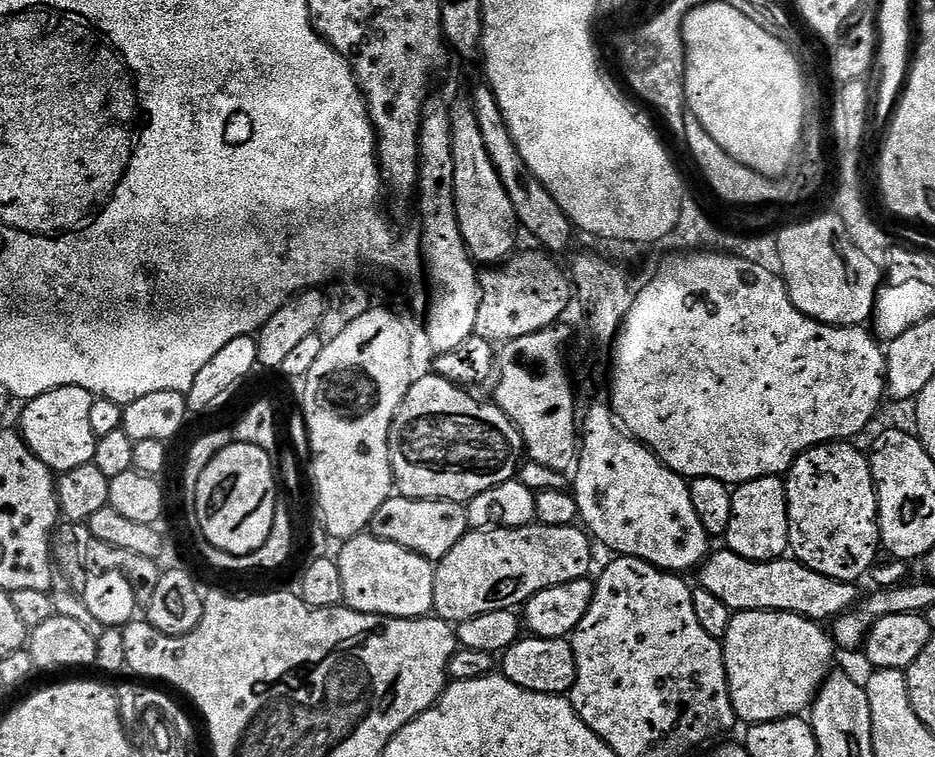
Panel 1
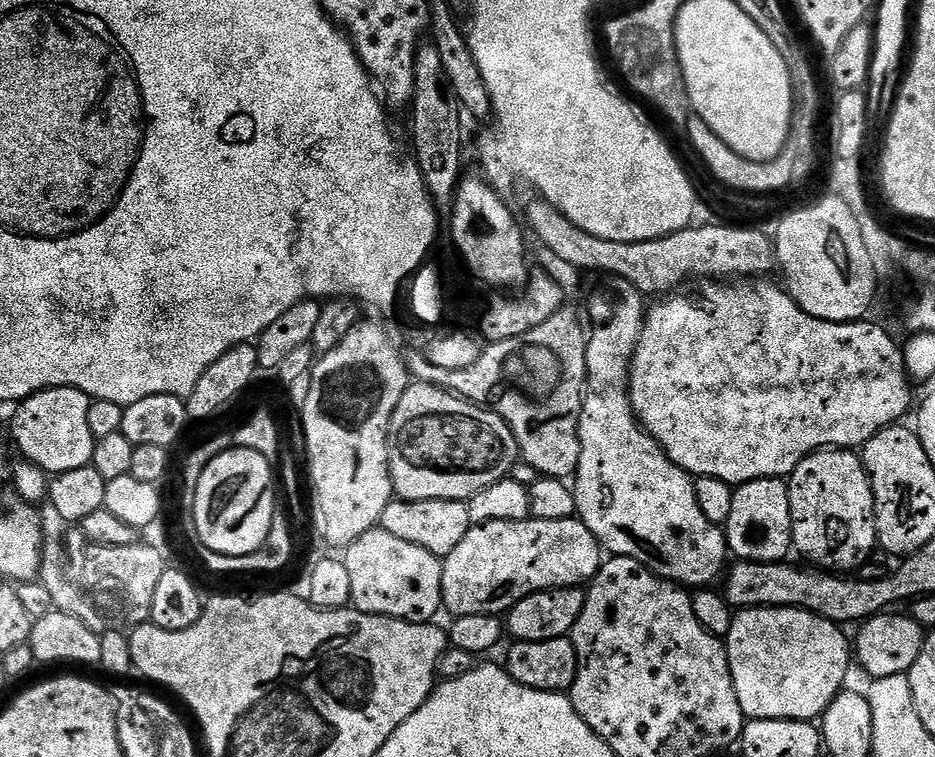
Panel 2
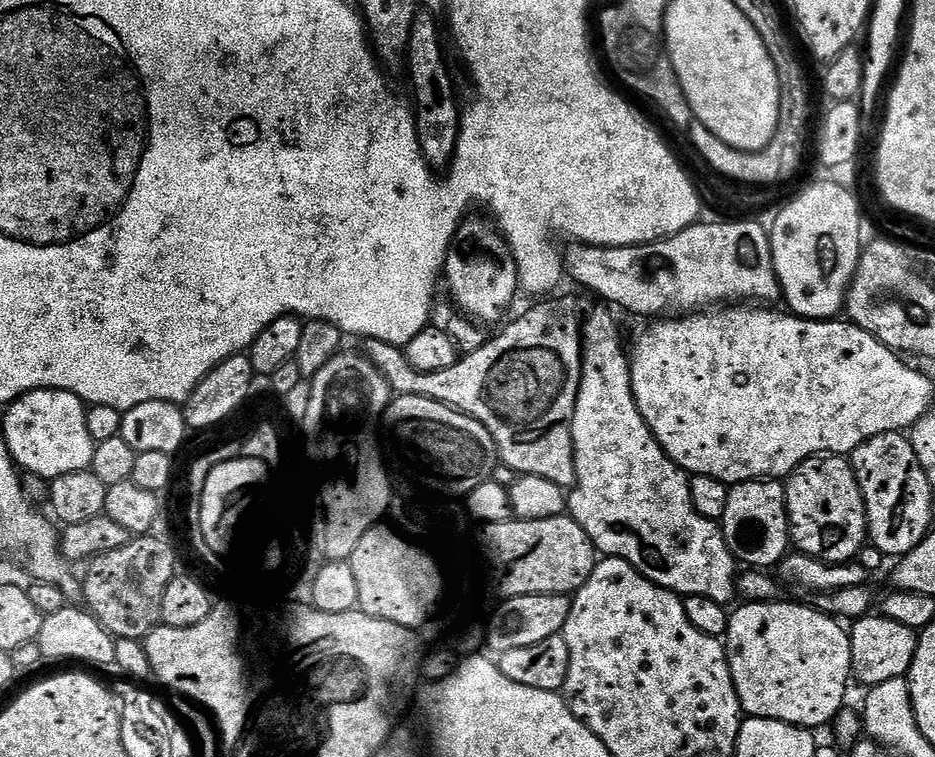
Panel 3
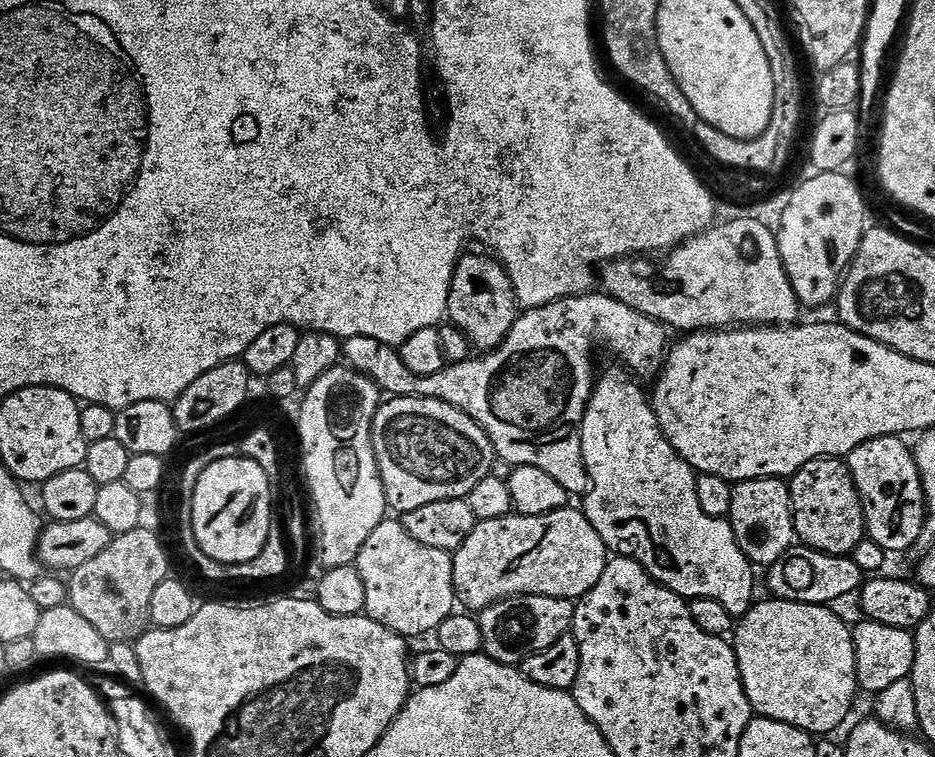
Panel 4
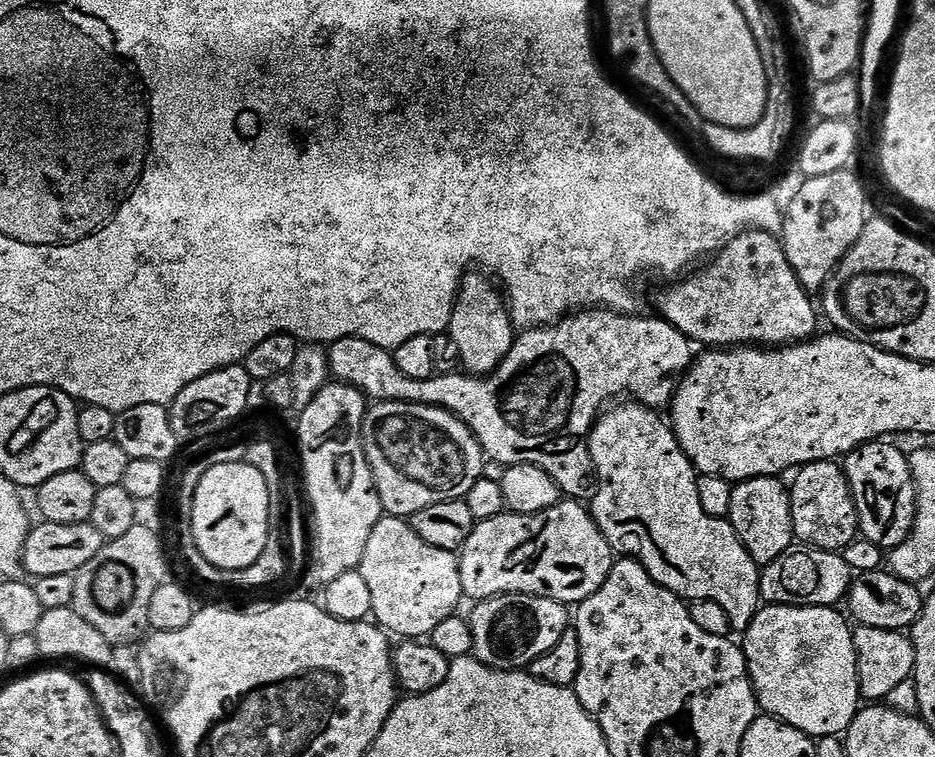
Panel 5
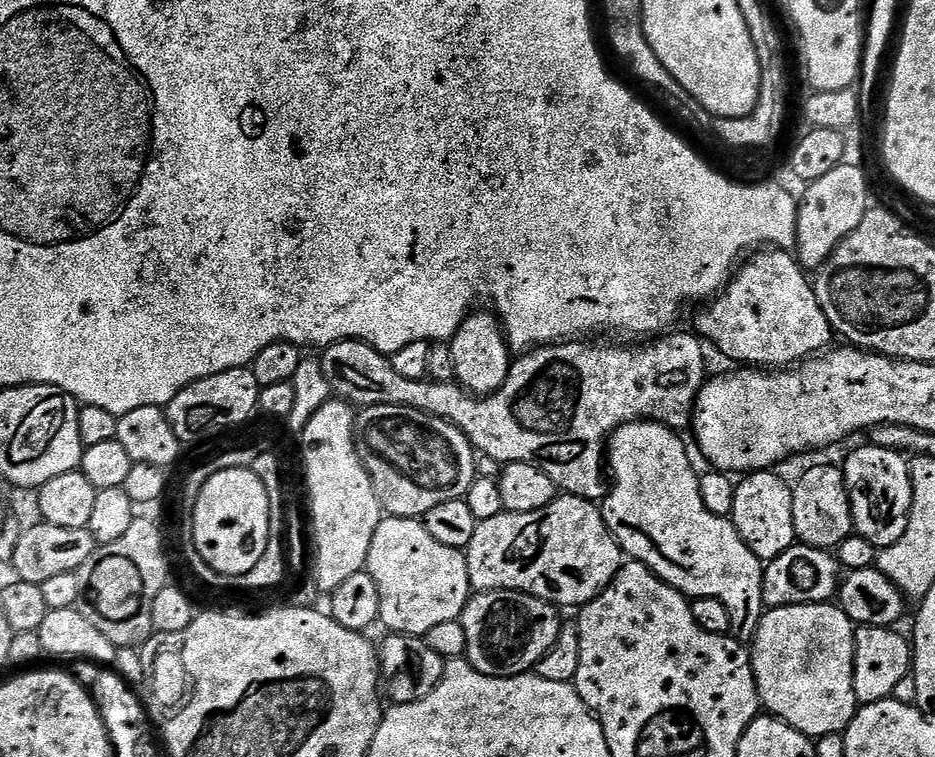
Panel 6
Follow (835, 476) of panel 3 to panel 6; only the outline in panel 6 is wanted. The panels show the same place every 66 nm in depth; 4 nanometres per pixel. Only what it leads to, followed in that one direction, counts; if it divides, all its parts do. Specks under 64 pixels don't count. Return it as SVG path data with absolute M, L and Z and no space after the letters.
M816 464L792 488L794 530L801 545L834 550L847 536L853 535L852 503L844 481L844 469L832 464Z

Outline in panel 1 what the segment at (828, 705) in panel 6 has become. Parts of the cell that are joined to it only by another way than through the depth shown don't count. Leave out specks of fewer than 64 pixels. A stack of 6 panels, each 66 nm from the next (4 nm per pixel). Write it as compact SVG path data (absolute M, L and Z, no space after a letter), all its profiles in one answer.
M737 612L726 630L722 647L724 665L730 690L730 702L736 711L737 721L745 725L765 724L771 720L783 720L800 716L811 709L820 692L824 679L833 671L832 659L838 649L829 633L819 623L807 620L793 612Z

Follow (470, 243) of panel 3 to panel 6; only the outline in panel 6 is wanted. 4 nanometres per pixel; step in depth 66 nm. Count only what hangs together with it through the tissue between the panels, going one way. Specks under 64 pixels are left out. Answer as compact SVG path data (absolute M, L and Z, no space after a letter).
M473 310L458 326L450 341L454 354L455 383L473 396L494 396L510 374L514 356L508 346L507 335L497 317L488 310Z

